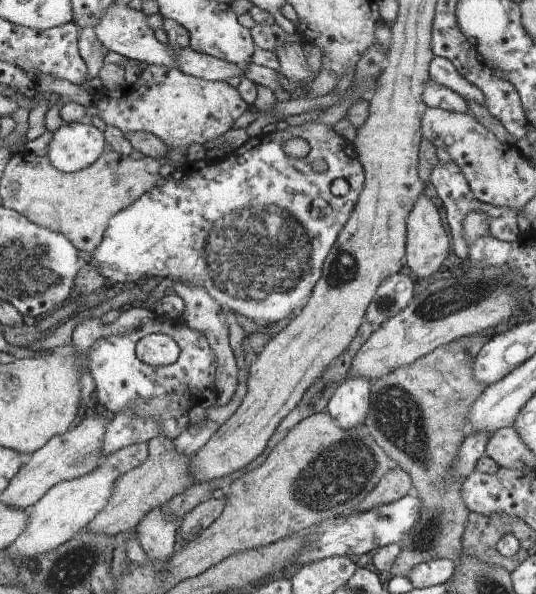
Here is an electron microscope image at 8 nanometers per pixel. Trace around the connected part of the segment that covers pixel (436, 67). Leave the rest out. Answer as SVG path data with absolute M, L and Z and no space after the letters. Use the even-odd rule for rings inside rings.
M434 56L434 62L430 62L430 74L434 74L434 82L443 85L452 91L463 96L468 103L474 101L478 104L485 105L485 98L482 90L468 82L466 78L460 74L454 64L444 58L444 56Z

